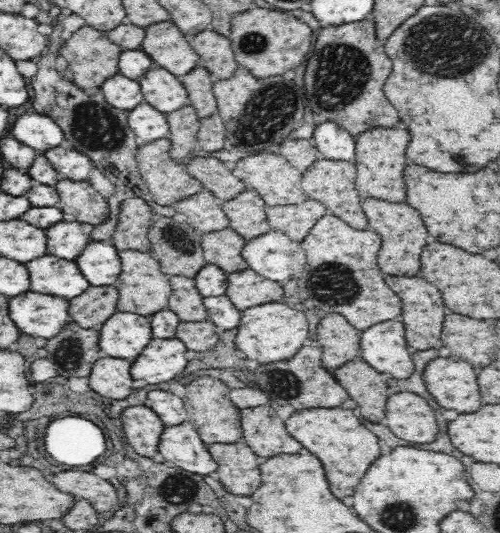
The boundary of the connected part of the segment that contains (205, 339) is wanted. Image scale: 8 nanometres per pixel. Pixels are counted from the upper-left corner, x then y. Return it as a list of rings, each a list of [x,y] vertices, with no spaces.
[[[209,319],[202,322],[182,321],[179,323],[174,337],[183,340],[187,349],[202,352],[213,348],[219,341],[218,334],[215,332],[215,326]]]

